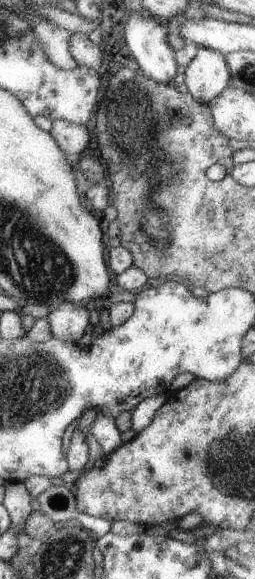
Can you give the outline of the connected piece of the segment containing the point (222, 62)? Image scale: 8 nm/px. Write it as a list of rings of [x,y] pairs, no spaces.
[[[200,48],[184,73],[188,91],[204,104],[231,85],[232,73],[226,56],[211,48]]]

